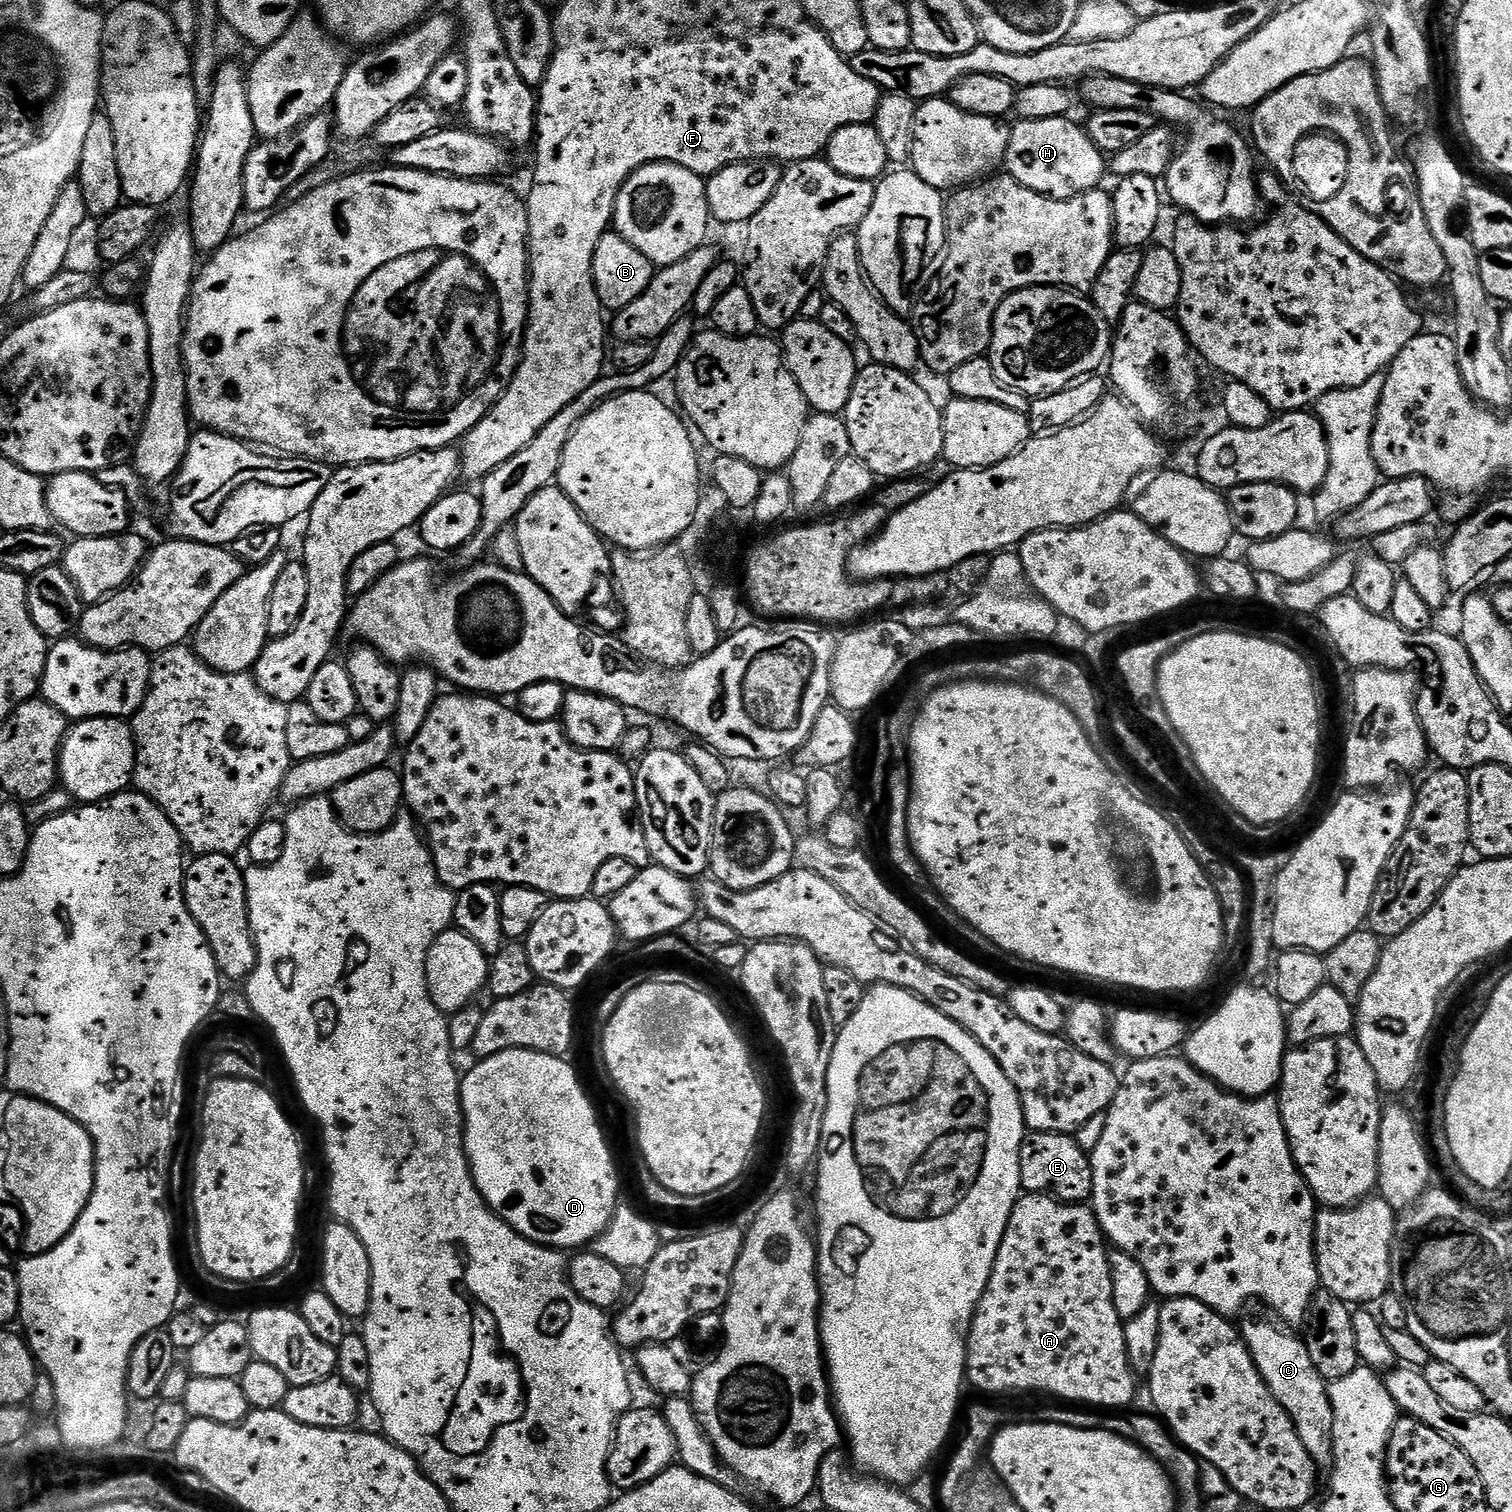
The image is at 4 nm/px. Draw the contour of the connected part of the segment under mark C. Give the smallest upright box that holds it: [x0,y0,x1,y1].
[1238,1307,1334,1469]

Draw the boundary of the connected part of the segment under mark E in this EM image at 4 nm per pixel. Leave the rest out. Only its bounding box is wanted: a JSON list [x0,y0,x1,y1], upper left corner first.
[1020,1132,1092,1204]

